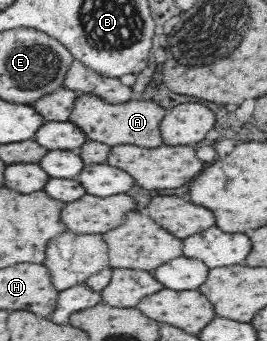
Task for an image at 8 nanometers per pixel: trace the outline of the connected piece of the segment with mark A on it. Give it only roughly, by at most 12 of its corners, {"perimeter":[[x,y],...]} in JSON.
{"perimeter":[[75,101],[71,123],[111,147],[163,145],[153,101]]}

